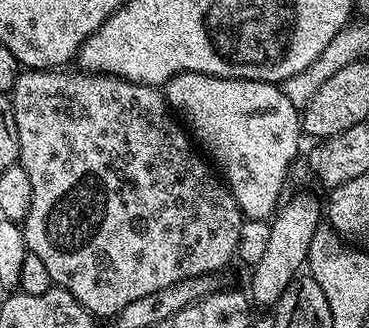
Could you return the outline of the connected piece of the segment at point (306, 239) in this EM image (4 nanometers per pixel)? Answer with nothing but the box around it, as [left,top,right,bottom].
[250,194,322,307]

